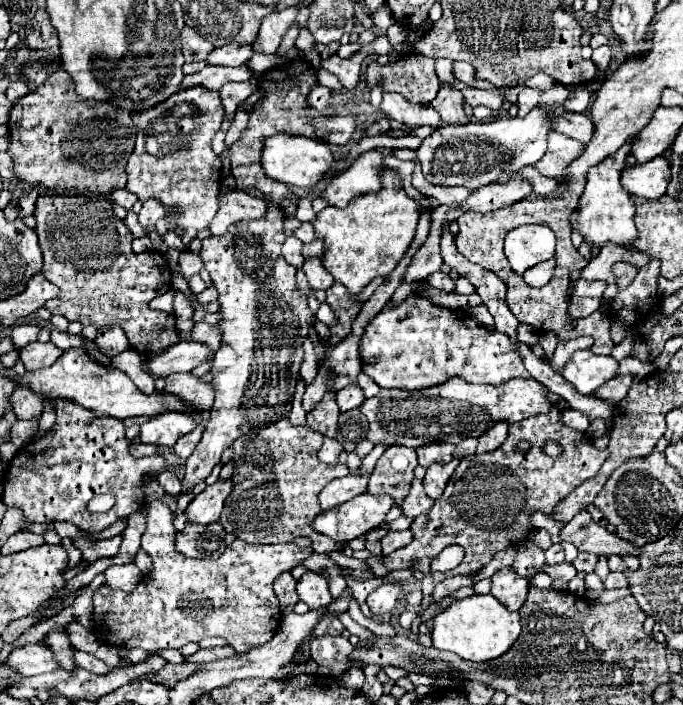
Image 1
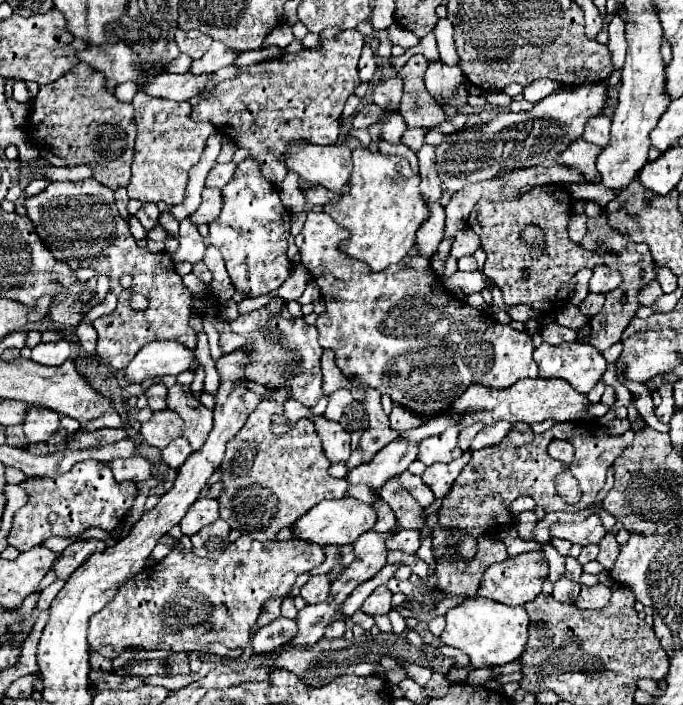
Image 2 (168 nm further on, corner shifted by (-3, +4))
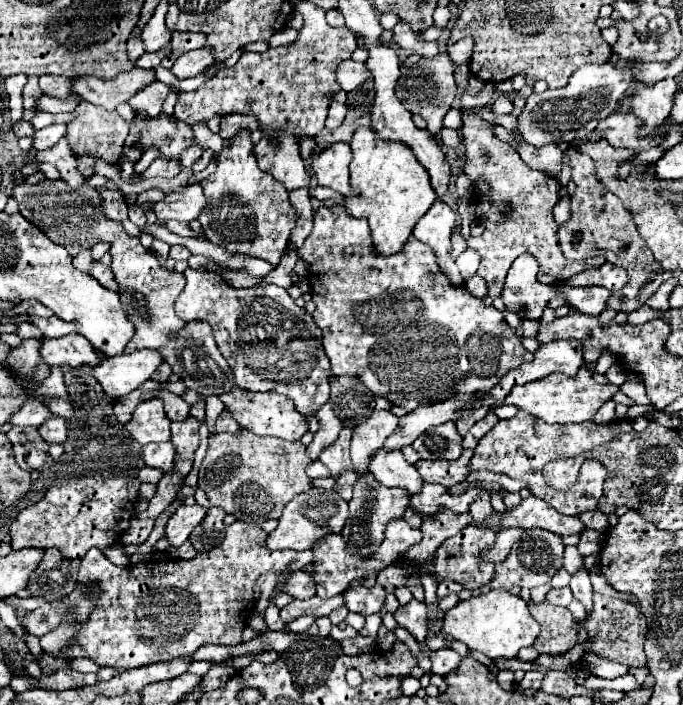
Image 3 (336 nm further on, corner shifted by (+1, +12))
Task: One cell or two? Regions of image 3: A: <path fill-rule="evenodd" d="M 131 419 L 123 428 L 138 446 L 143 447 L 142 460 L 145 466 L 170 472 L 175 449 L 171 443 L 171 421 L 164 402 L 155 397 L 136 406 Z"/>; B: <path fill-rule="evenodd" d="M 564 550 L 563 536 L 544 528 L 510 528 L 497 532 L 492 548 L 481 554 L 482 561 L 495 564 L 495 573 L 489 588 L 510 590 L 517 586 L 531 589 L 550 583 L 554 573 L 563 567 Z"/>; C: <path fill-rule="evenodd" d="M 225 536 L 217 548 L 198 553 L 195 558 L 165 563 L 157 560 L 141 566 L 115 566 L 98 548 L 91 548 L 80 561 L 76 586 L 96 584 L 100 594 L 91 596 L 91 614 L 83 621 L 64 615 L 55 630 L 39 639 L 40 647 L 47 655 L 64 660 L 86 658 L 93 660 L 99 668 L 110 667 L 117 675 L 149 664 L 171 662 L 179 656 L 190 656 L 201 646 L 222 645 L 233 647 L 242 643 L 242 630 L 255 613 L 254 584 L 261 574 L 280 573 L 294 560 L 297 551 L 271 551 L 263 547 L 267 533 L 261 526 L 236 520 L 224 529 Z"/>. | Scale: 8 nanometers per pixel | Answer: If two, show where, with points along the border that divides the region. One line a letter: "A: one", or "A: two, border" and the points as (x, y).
A: two, border (170, 441), (150, 442), (143, 447)
B: two, border (523, 529), (521, 531), (522, 534), (509, 549), (507, 556), (495, 565)
C: one

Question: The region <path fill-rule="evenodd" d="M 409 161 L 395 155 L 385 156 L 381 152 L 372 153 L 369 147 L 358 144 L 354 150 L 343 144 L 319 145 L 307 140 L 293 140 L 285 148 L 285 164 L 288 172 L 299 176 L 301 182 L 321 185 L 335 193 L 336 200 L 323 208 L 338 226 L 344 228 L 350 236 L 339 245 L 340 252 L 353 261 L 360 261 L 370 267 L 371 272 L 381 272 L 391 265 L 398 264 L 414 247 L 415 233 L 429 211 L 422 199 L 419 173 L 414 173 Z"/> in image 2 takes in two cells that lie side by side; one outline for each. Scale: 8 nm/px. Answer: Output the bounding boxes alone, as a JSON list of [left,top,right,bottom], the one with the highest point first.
[[285,140,353,197],[323,144,428,272]]

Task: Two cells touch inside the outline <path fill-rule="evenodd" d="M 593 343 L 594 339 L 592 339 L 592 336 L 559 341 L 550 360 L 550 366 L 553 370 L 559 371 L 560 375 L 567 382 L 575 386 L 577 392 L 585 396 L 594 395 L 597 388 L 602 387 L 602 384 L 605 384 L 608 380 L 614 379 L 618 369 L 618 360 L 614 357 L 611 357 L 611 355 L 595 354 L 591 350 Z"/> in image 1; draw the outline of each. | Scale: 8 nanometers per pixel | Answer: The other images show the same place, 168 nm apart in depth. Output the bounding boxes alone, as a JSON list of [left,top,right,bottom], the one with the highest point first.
[[550,336,594,371],[560,349,618,395]]

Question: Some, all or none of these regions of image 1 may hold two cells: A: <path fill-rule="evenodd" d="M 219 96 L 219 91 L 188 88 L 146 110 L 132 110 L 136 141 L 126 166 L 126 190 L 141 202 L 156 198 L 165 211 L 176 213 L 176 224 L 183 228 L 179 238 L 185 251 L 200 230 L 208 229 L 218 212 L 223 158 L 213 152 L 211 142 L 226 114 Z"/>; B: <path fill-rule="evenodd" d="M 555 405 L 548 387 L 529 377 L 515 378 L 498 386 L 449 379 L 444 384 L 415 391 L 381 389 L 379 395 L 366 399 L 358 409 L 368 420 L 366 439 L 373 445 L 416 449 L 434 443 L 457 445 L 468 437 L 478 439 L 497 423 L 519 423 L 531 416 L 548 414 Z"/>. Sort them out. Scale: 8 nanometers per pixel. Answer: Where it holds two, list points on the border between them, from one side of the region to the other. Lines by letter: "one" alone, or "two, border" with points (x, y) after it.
A: one
B: one

